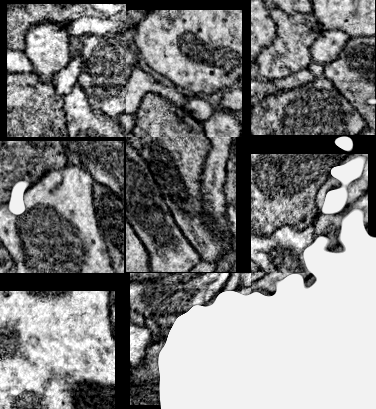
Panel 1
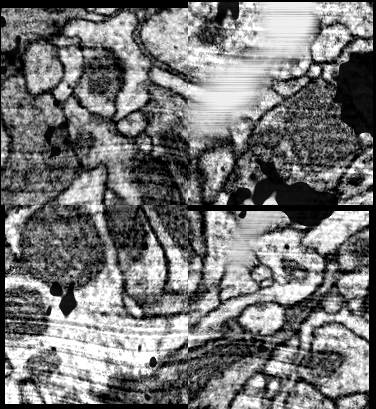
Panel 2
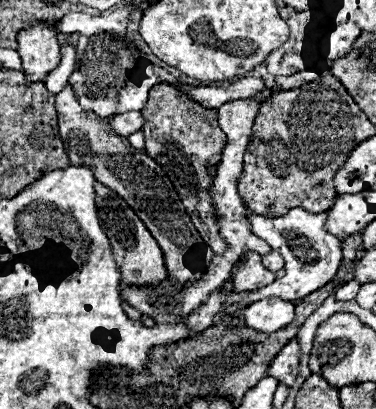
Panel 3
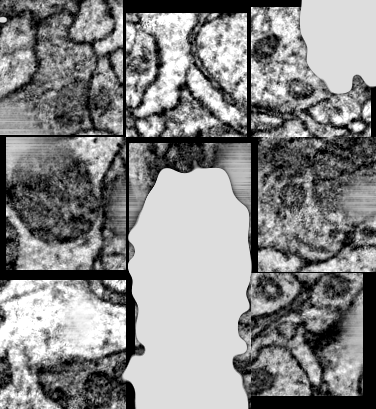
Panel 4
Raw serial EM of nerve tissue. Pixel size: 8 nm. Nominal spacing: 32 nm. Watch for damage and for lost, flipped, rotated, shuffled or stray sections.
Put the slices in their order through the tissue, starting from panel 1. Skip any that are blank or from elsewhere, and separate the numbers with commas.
1, 3, 2, 4

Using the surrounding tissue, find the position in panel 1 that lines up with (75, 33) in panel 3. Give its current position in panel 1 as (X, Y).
(85, 36)

